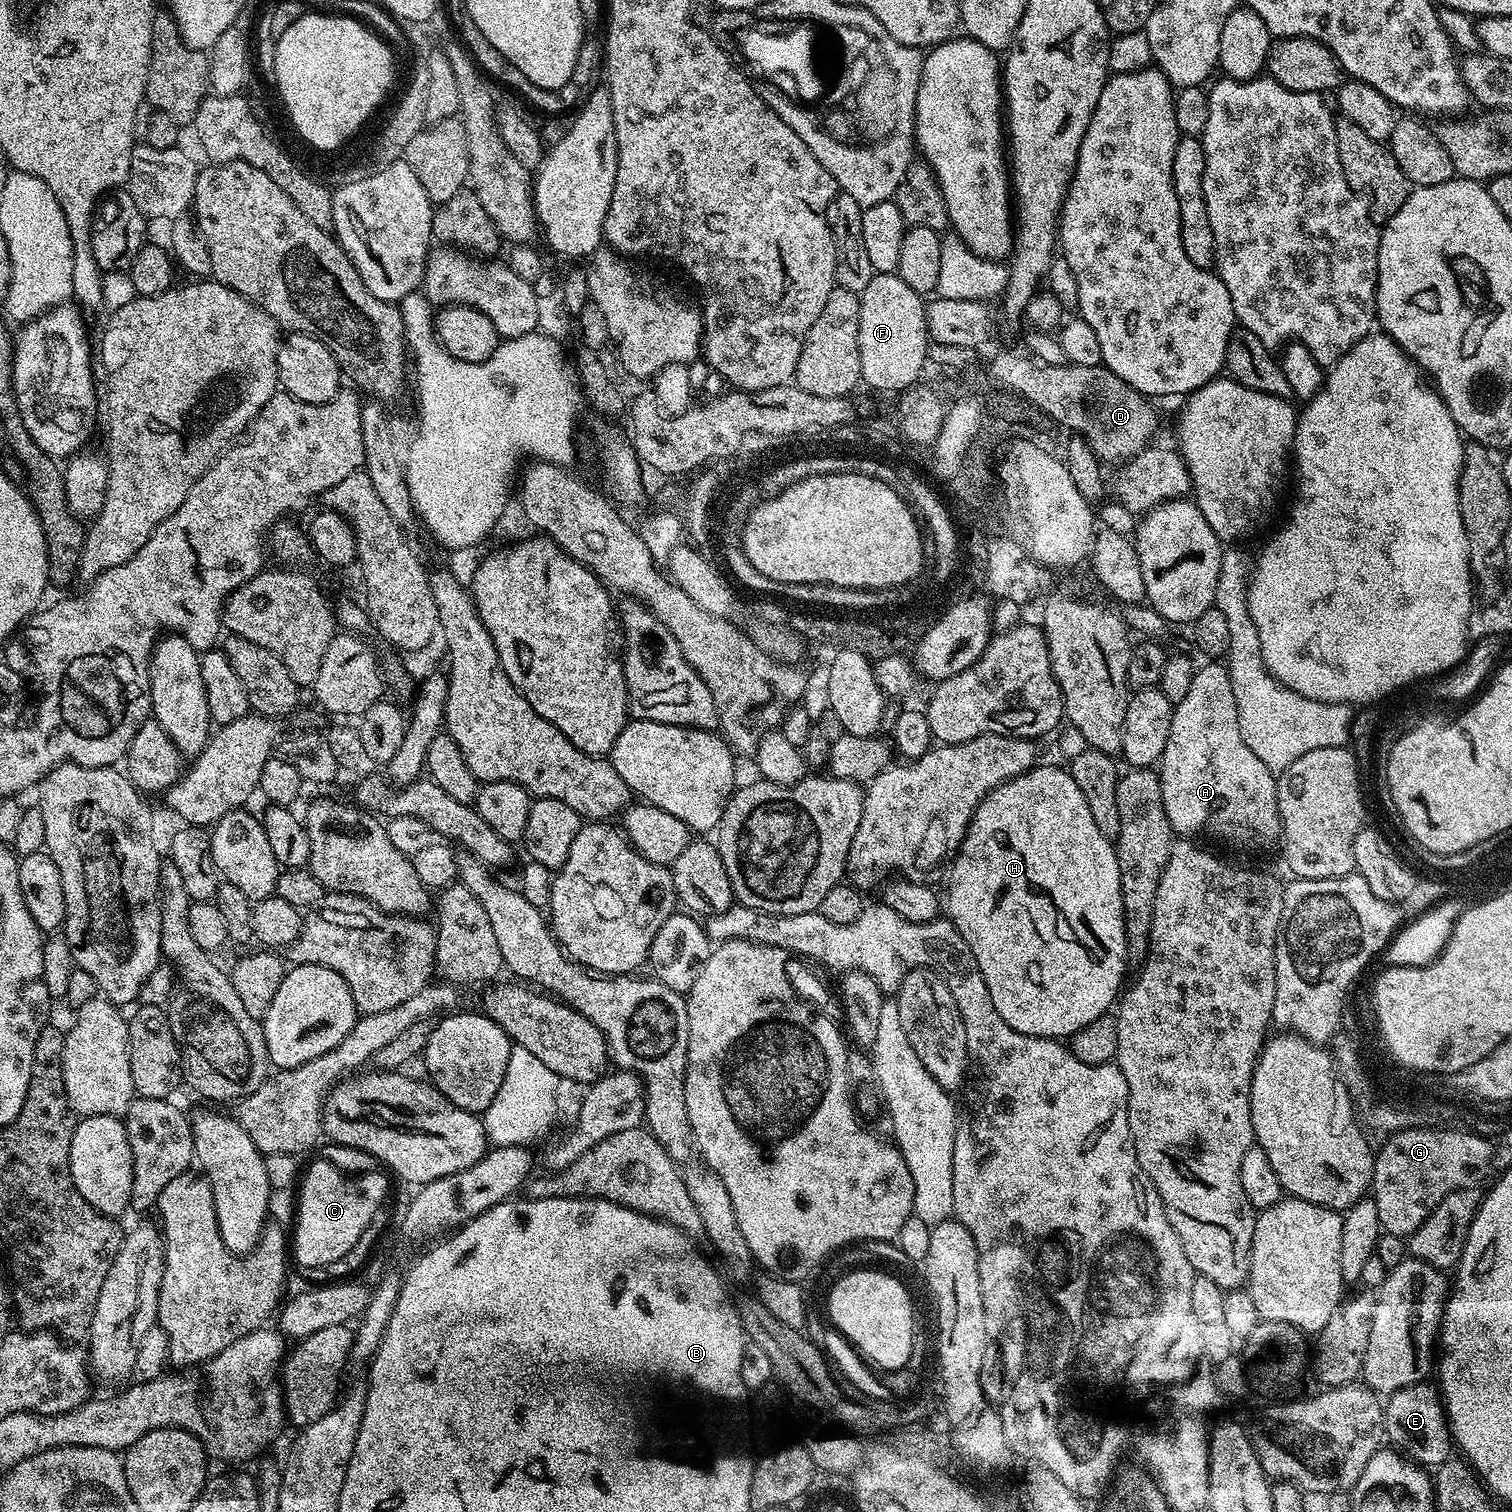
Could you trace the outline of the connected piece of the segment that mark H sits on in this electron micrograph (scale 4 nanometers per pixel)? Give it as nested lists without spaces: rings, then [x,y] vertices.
[[[1037,766],[1014,777],[1013,780],[1007,780],[1002,786],[986,794],[986,798],[976,807],[972,821],[968,823],[968,833],[960,843],[960,851],[951,861],[947,872],[947,919],[951,920],[958,934],[966,938],[966,946],[978,962],[978,970],[986,982],[986,990],[990,990],[990,1002],[994,1002],[994,1010],[1002,1014],[1002,1018],[1010,1027],[1027,1036],[1070,1038],[1078,1030],[1090,1026],[1094,1018],[1105,1015],[1117,1003],[1126,984],[1124,971],[1127,970],[1128,964],[1130,965],[1118,858],[1113,841],[1104,836],[1102,830],[1098,830],[1098,825],[1090,815],[1090,806],[1086,806],[1086,797],[1082,795],[1082,790],[1078,790],[1078,782],[1074,782],[1071,771],[1064,769],[1063,772],[1060,768]]]

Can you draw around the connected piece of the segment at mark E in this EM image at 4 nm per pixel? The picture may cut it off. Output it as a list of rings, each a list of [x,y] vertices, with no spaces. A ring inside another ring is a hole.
[[[1432,1382],[1411,1384],[1402,1390],[1392,1393],[1384,1404],[1384,1431],[1386,1440],[1393,1449],[1399,1450],[1416,1466],[1423,1466],[1428,1470],[1435,1470],[1445,1464],[1454,1452],[1452,1432],[1448,1428],[1448,1415],[1444,1409],[1444,1400],[1440,1396],[1439,1387]]]

